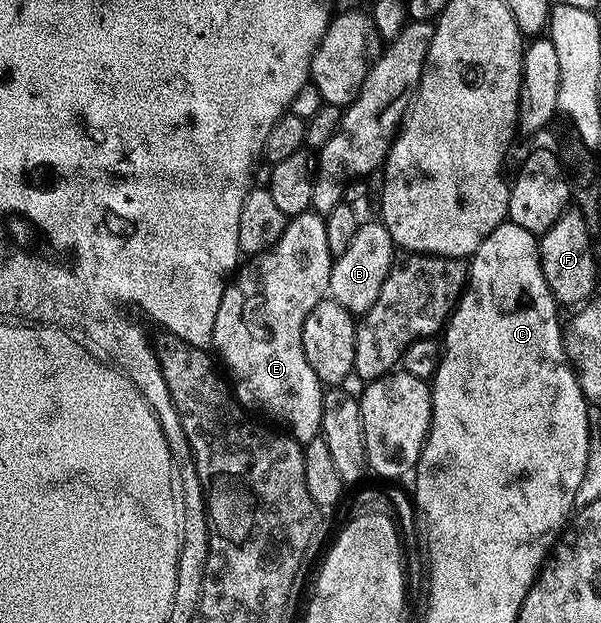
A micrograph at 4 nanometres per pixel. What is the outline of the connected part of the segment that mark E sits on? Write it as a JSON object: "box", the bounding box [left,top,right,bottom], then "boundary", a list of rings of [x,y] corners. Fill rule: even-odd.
{"box":[209,209,332,444],"boundary":[[[308,209],[303,214],[295,214],[287,221],[284,232],[280,236],[280,240],[265,253],[251,257],[250,262],[241,267],[237,271],[236,277],[233,279],[232,288],[226,289],[224,296],[220,300],[220,312],[216,312],[216,328],[212,332],[209,341],[214,345],[213,353],[220,359],[221,365],[230,369],[229,377],[232,379],[232,393],[243,407],[249,408],[251,411],[263,410],[270,418],[275,418],[278,422],[283,422],[285,429],[291,438],[303,444],[311,442],[313,438],[319,437],[322,432],[322,395],[324,387],[322,381],[316,376],[316,372],[312,372],[312,364],[308,364],[308,360],[304,356],[304,320],[308,320],[308,312],[312,312],[312,308],[316,308],[316,304],[320,304],[322,299],[330,293],[330,267],[332,259],[328,252],[328,232],[326,231],[326,220],[321,214],[314,213],[313,209]]]}

